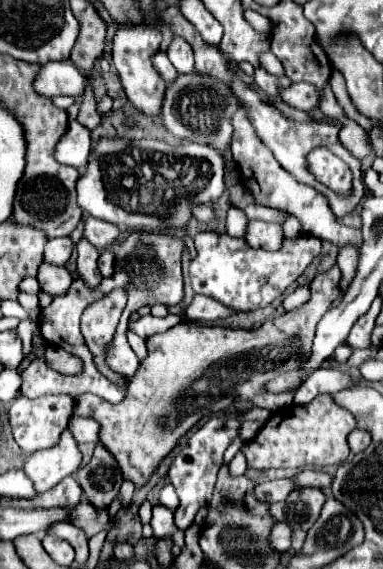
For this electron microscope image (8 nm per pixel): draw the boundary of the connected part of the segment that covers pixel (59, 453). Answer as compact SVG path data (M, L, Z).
M63 431L61 441L45 451L35 451L23 465L25 475L33 481L33 487L49 491L61 479L75 473L81 467L81 453L69 431Z

